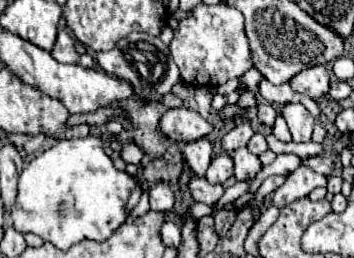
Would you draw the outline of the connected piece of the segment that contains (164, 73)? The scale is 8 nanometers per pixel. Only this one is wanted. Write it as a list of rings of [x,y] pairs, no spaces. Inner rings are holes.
[[[130,33],[116,43],[112,51],[100,51],[96,55],[98,65],[108,73],[120,79],[128,79],[132,89],[136,91],[136,101],[140,105],[146,103],[160,103],[172,91],[172,87],[180,81],[180,71],[172,61],[168,45],[164,45],[158,37],[146,33]]]

